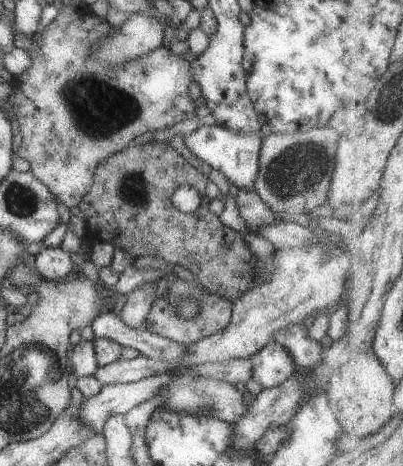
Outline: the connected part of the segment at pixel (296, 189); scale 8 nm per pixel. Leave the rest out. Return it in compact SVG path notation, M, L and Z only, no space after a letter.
M325 125L304 132L269 134L262 138L252 189L276 213L306 213L325 206L334 168L338 133Z

